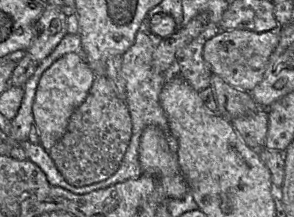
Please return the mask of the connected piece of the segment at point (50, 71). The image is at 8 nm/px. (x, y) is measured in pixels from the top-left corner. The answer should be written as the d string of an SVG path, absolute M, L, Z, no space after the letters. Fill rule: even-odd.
M68 53L56 60L41 76L32 106L34 125L38 129L40 145L49 151L64 135L74 110L85 100L95 78L84 59Z

